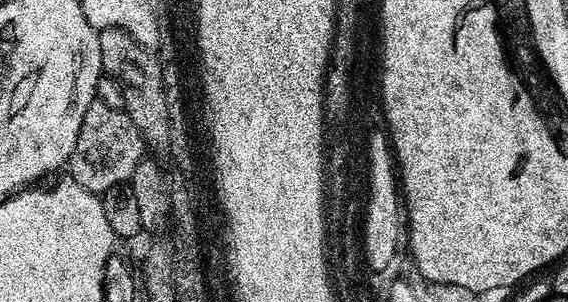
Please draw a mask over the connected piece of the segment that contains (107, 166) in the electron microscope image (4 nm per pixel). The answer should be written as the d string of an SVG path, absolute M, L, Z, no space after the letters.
M95 100L83 115L75 148L67 163L67 174L91 194L100 196L111 188L126 185L132 179L137 165L146 157L145 152L145 138L126 111L107 108L107 104Z

